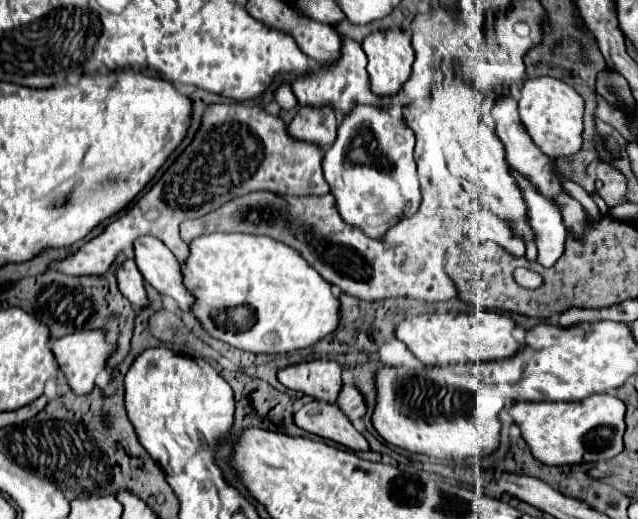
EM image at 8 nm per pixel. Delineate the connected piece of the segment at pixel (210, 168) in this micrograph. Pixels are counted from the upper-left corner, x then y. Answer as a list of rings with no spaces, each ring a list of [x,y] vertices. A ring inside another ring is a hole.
[[[208,104],[194,140],[162,174],[162,178],[140,200],[136,200],[130,210],[124,210],[120,218],[112,220],[102,234],[64,260],[52,262],[50,268],[68,276],[104,274],[120,252],[132,250],[132,242],[140,236],[158,238],[182,264],[188,260],[188,244],[178,236],[180,222],[200,218],[246,192],[266,190],[280,196],[328,194],[330,188],[322,174],[322,160],[324,150],[320,146],[288,136],[286,122],[280,116],[268,114],[260,106]]]

